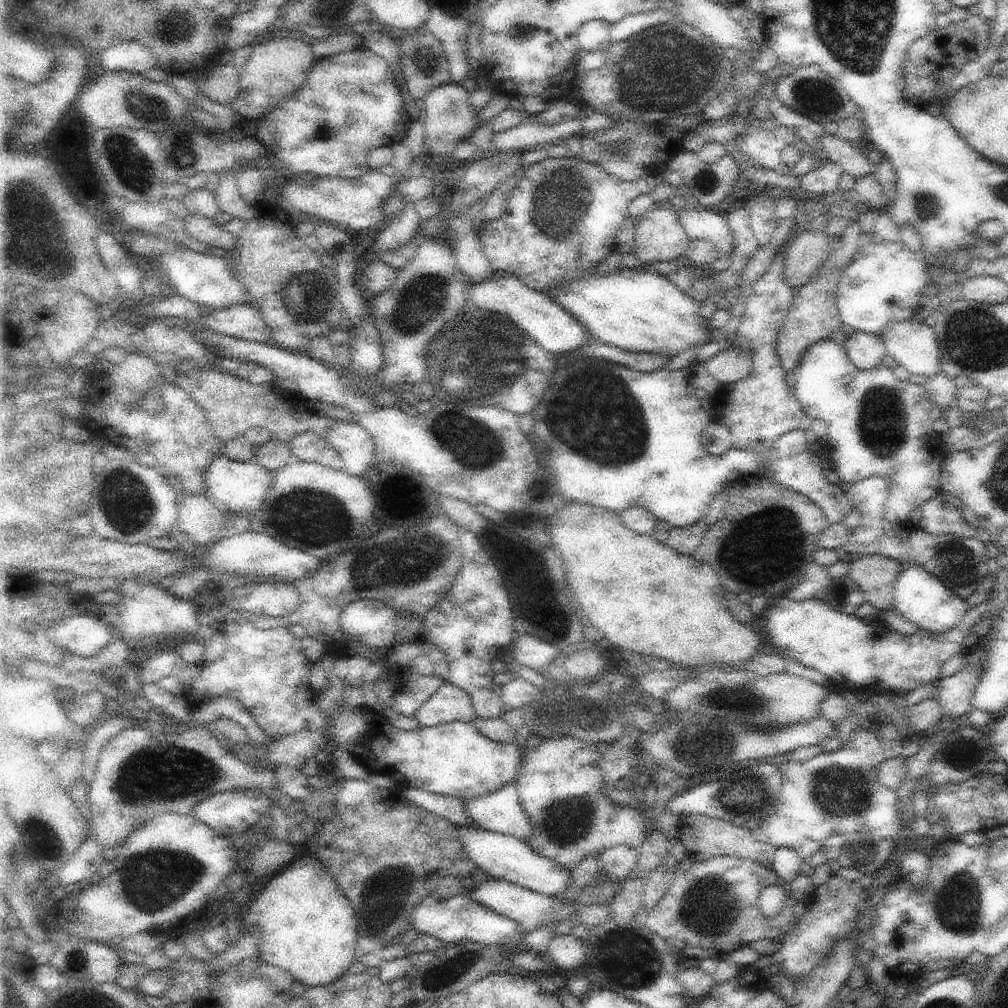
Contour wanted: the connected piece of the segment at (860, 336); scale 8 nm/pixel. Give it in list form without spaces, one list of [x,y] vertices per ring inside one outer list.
[[[854,331],[847,336],[843,348],[849,360],[860,370],[873,369],[882,364],[887,355],[884,340],[876,334]]]

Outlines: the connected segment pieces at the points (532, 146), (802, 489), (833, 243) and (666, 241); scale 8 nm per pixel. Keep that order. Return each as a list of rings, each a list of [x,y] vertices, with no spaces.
[[[530,114],[514,128],[493,132],[492,150],[533,151],[565,143],[571,136],[582,133],[581,118],[561,124],[550,124],[550,122],[540,122],[538,117],[536,114]]]
[[[806,450],[797,455],[770,459],[767,462],[766,468],[773,471],[774,480],[815,502],[816,506],[819,506],[824,511],[830,525],[844,523],[844,520],[846,520],[846,517],[854,508],[845,491],[839,485],[829,483],[828,479],[824,477],[822,473],[822,460],[811,450]]]
[[[823,230],[800,232],[786,250],[784,276],[794,290],[804,287],[822,270],[832,252],[844,247],[844,239]]]
[[[667,203],[656,207],[636,224],[633,254],[643,264],[676,261],[686,255],[690,236],[680,224],[680,214]]]

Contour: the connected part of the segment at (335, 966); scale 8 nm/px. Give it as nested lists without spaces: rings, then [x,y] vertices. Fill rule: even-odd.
[[[299,854],[300,860],[294,860],[290,863],[288,868],[285,868],[280,874],[274,877],[271,882],[268,883],[266,888],[256,897],[256,900],[251,906],[246,908],[242,913],[240,920],[246,929],[256,928],[259,932],[259,957],[263,963],[276,967],[283,968],[293,976],[294,980],[300,981],[308,987],[315,987],[318,985],[327,985],[335,980],[338,980],[344,973],[352,966],[355,961],[355,948],[357,947],[358,938],[358,919],[356,918],[356,912],[354,912],[351,902],[348,897],[340,890],[334,875],[320,862],[320,859],[316,856],[309,856],[305,854]]]

